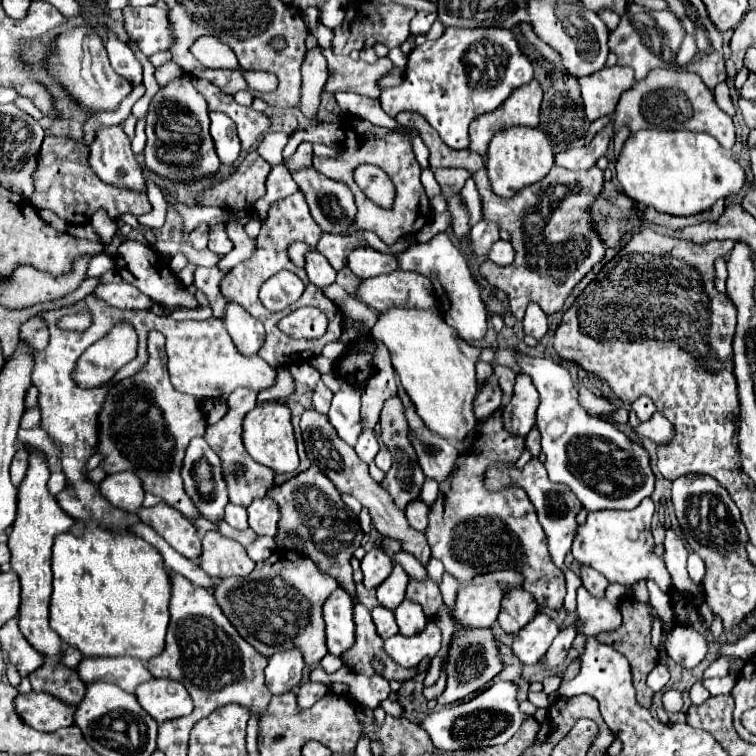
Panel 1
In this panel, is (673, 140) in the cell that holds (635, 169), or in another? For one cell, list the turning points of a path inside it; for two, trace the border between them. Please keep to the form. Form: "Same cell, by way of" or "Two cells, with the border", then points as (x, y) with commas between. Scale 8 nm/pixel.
Same cell, by way of (656, 152)

